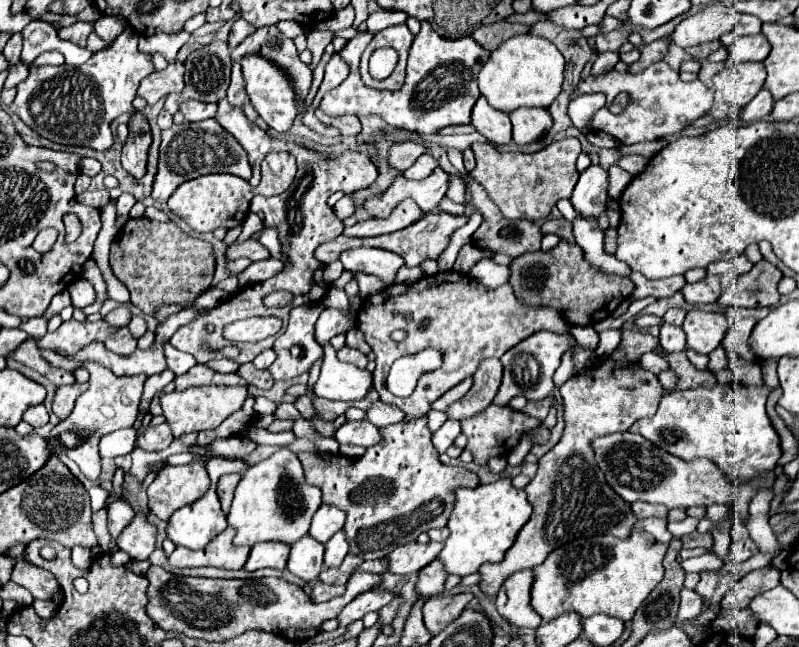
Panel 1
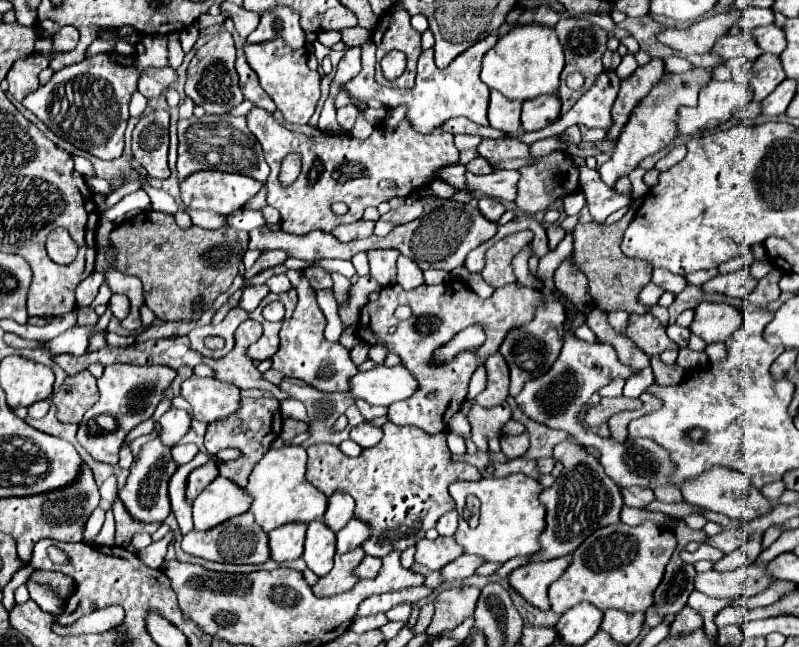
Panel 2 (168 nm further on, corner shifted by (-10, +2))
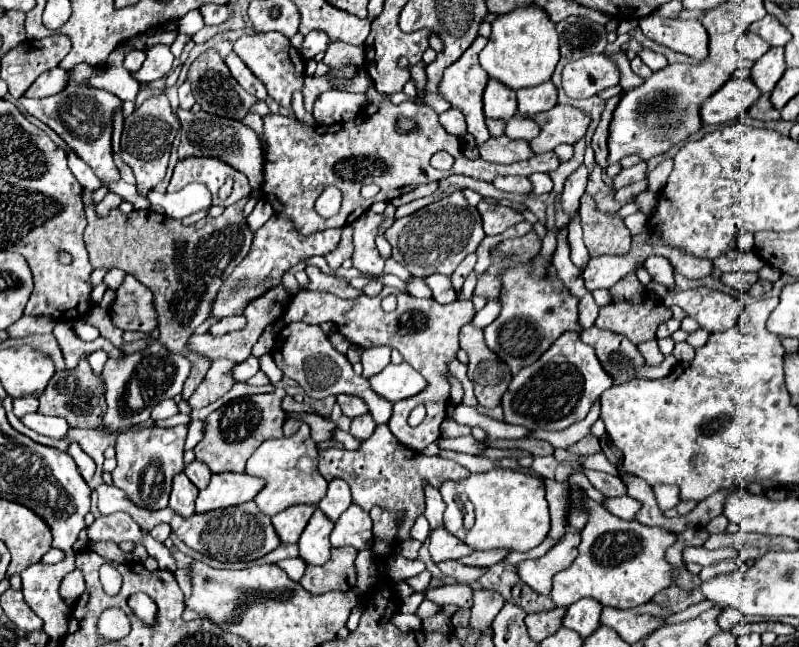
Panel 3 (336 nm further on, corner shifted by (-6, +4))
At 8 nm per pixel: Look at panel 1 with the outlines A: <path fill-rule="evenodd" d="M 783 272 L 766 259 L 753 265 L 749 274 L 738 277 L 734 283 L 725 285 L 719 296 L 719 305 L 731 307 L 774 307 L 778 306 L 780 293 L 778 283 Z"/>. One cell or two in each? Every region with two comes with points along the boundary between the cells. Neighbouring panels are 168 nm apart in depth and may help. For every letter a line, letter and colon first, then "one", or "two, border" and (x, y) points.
A: one

